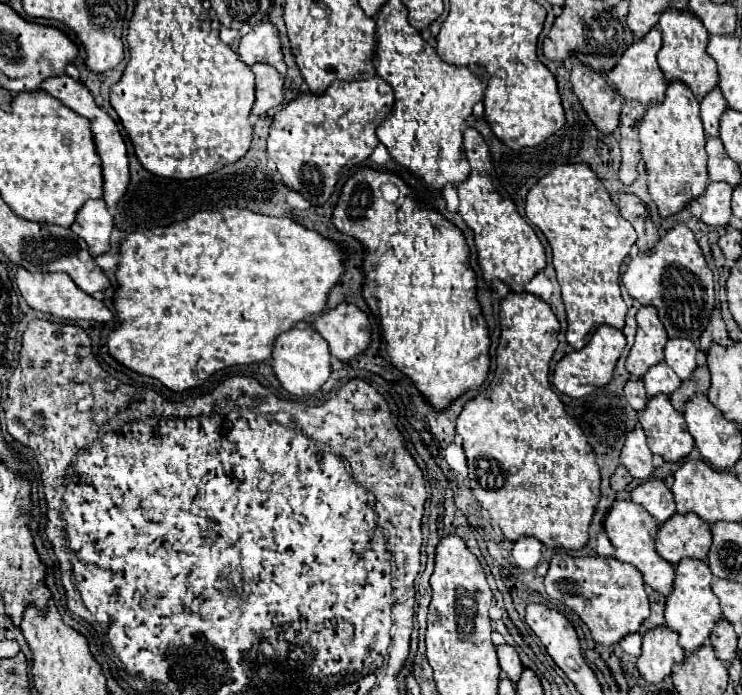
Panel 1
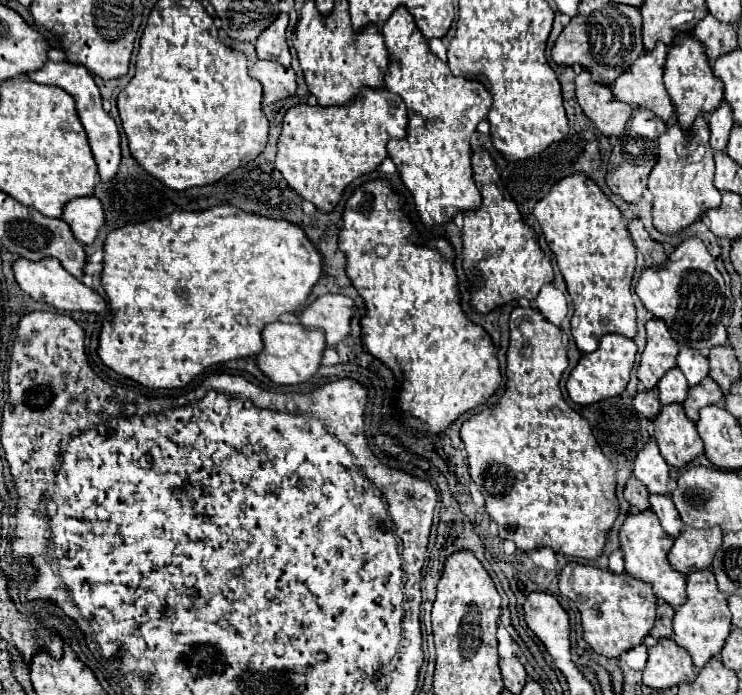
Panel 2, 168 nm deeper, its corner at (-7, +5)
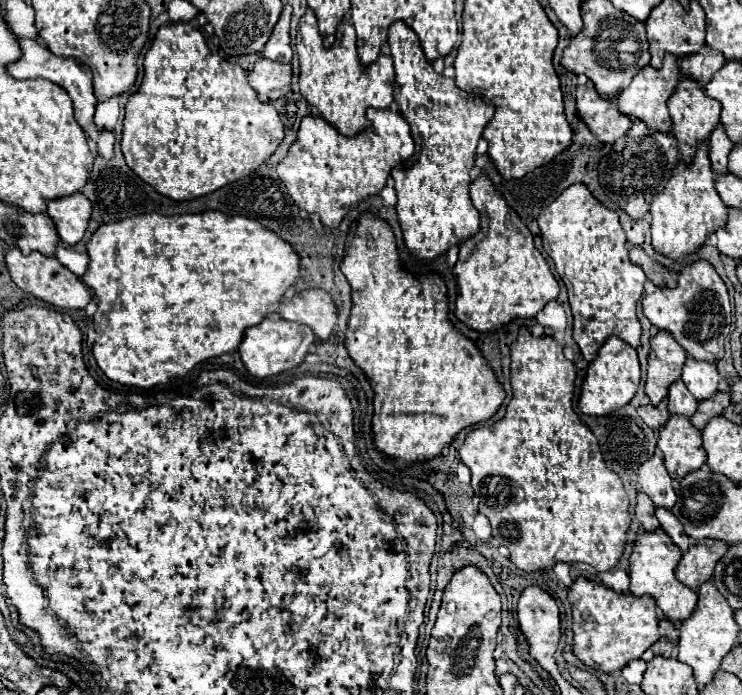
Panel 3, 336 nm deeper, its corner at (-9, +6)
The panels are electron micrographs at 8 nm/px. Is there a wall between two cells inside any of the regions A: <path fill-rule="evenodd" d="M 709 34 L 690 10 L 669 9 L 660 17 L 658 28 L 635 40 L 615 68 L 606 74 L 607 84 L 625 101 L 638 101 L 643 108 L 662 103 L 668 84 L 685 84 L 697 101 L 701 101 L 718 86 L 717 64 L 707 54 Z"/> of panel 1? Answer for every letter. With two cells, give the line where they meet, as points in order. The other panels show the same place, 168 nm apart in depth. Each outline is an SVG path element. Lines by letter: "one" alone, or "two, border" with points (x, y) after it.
A: two, border (659, 27), (661, 46), (656, 54), (657, 66), (668, 83)

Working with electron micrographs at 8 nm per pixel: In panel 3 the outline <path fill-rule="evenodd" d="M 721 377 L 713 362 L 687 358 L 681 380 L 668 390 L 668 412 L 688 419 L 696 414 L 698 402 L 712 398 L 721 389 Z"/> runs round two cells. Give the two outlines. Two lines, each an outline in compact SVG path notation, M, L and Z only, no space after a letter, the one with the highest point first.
M687 358L681 381L697 402L712 398L721 389L721 377L713 362Z
M681 380L670 386L667 398L670 415L682 415L691 419L696 414L698 402Z

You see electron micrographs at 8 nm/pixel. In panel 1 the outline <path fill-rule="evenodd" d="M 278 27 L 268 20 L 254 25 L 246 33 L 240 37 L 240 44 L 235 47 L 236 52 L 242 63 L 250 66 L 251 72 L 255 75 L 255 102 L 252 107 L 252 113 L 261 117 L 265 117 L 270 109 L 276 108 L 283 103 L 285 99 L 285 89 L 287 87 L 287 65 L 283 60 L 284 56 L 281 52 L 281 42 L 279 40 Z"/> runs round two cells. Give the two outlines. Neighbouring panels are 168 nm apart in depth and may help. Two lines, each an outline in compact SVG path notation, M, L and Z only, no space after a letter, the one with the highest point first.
M268 20L254 25L240 37L240 44L235 47L242 63L250 66L254 63L268 63L286 75L287 65L283 60L278 27Z
M254 63L250 65L255 75L255 102L252 113L265 117L270 109L276 108L285 99L287 76L279 73L278 69L268 63Z

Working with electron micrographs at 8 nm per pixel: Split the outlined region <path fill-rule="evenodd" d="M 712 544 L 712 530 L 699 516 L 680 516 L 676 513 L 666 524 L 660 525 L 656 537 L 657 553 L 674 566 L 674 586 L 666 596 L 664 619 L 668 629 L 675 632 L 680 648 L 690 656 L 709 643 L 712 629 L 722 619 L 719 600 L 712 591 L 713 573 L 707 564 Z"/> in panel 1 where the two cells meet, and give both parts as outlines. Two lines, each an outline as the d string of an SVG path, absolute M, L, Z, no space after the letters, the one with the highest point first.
M676 513L660 525L656 537L657 553L664 561L677 566L681 560L707 561L712 544L712 530L699 516Z
M687 558L674 566L674 570L673 591L666 596L664 619L667 628L678 635L680 648L683 648L686 656L690 656L690 653L698 652L699 648L709 643L712 629L722 619L722 611L719 600L712 591L714 576L707 561Z

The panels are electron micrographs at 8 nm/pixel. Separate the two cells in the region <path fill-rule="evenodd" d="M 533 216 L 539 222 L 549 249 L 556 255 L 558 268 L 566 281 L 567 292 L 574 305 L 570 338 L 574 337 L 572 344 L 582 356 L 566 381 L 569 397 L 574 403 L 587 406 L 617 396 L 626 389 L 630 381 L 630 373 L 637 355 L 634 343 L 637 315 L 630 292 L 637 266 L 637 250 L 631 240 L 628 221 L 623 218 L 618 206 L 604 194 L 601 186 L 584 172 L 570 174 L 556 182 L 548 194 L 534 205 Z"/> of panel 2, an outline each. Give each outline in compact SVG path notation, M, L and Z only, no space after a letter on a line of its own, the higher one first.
M576 172L562 178L550 188L548 194L534 205L533 216L539 222L549 249L556 255L558 268L566 281L567 292L574 305L570 334L570 338L574 337L573 346L581 353L590 353L598 348L600 339L606 334L622 334L634 339L637 315L630 291L637 266L637 250L631 240L628 221L623 218L618 206L608 199L593 178L589 178L584 172Z
M606 334L602 336L598 348L594 352L582 353L576 368L570 372L566 381L566 390L576 404L587 406L599 400L609 399L621 394L628 381L636 360L637 347L634 339L626 338L622 334Z

